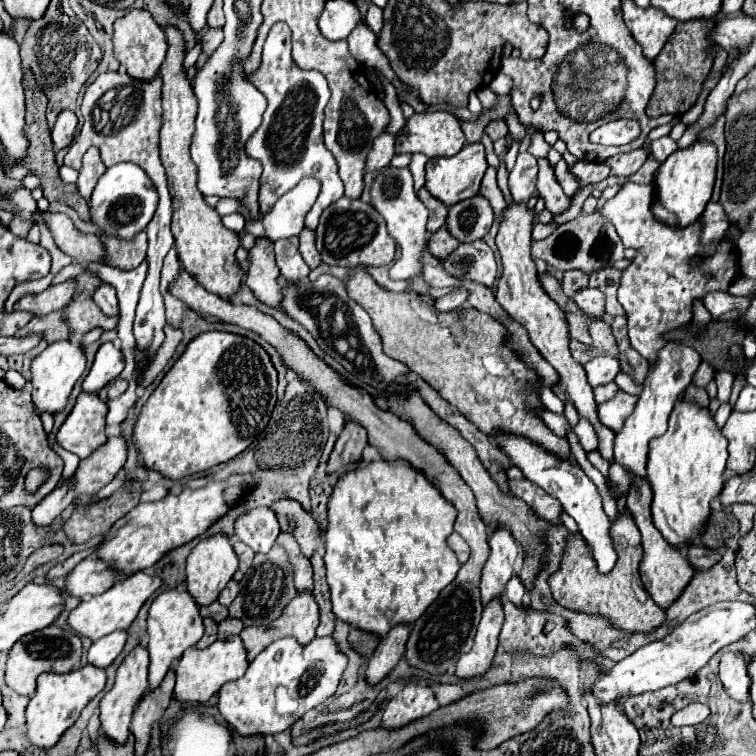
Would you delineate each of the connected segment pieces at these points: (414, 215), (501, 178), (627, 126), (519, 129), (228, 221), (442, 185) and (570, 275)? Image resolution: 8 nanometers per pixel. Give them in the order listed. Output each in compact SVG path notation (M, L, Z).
M396 166L382 168L370 186L370 198L372 198L372 206L384 216L384 220L388 224L388 234L396 240L396 244L402 250L402 258L398 262L394 262L394 266L390 268L390 278L410 280L410 278L422 274L420 256L428 244L428 230L426 230L428 210L420 202L420 198L416 196L410 170L408 168L396 168Z
M503 158L500 159L501 165L500 168L498 169L497 172L497 182L498 182L498 187L504 194L504 199L506 200L507 205L512 204L513 199L510 193L510 190L508 188L508 176L509 172L505 168L505 164L503 161Z
M610 120L600 128L596 128L590 134L590 140L605 146L621 146L638 138L638 134L640 134L640 126L636 120Z
M513 108L506 117L506 124L507 124L509 132L512 135L513 141L515 140L522 141L525 134L525 126L523 126L519 122L519 119Z
M232 213L222 217L222 222L230 230L239 233L245 227L245 219L239 213Z
M480 142L466 144L458 154L450 156L450 158L428 160L428 164L426 164L426 188L434 198L438 198L446 206L452 206L452 204L460 202L464 198L470 198L470 196L478 194L480 180L482 180L486 168L488 168L488 164L486 164L484 146Z
M570 270L570 272L564 272L564 278L562 278L562 290L572 296L576 290L588 286L588 274L584 274L582 270Z

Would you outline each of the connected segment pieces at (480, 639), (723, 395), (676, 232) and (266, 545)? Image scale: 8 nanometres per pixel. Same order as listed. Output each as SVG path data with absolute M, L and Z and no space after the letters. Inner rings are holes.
M492 598L482 612L482 620L478 624L476 636L474 636L474 646L468 654L462 654L458 664L456 664L456 676L460 678L470 678L476 674L484 674L492 658L496 654L498 646L498 634L504 624L504 608L500 598Z
M731 372L716 374L717 398L721 403L729 401L735 377Z
M626 182L614 198L596 208L598 214L610 218L616 232L622 236L624 246L638 250L638 256L622 272L618 300L626 310L630 344L646 360L654 360L656 350L664 346L664 332L674 330L692 318L694 298L702 300L704 294L712 290L726 292L738 276L738 252L728 240L720 240L718 244L702 248L698 242L700 222L694 222L684 230L668 228L652 216L652 198L654 188L650 184L642 186ZM692 256L704 256L704 264L690 266Z
M252 508L236 518L234 534L252 550L266 554L274 546L280 526L270 508Z

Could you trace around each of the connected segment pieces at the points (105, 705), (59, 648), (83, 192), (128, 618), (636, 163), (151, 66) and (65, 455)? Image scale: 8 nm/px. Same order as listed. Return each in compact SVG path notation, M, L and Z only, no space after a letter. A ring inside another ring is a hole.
M138 644L134 650L124 658L124 662L116 670L116 680L110 692L106 692L100 700L100 734L114 742L126 742L130 734L130 718L136 702L142 698L142 694L148 690L148 666L150 666L150 656L148 648Z
M48 626L44 630L32 632L24 638L20 638L10 654L8 654L8 662L6 662L6 674L4 680L6 684L24 696L32 696L36 690L36 678L42 672L56 672L56 674L64 674L74 670L80 664L80 656L82 656L82 640L78 638L76 632L68 630L68 634L62 628L56 626Z
M92 146L92 148L84 154L84 158L82 158L80 176L78 176L78 182L76 182L76 186L78 186L78 190L80 190L80 196L82 196L84 200L90 198L90 194L92 194L92 190L94 190L100 174L104 174L104 170L106 170L106 166L104 166L104 162L102 162L102 158L100 158L100 148Z
M136 572L136 574L128 576L128 578L124 578L122 582L116 582L112 588L108 588L100 596L92 596L90 600L82 600L70 612L68 626L72 630L76 630L82 638L88 638L92 642L106 636L106 634L110 634L110 632L114 632L114 630L126 630L134 622L134 618L136 618L138 610L142 608L142 604L154 594L154 590L160 584L162 584L160 578L148 576L144 572Z
M638 148L638 150L632 150L628 154L616 154L616 156L608 158L604 164L610 166L614 176L628 178L628 176L636 174L644 162L646 162L646 150Z
M130 10L126 16L118 18L114 22L114 34L112 34L112 44L114 44L114 56L122 66L126 66L128 74L138 80L150 80L158 74L160 64L166 58L166 36L164 30L154 22L152 14L148 10Z
M54 444L54 446L52 446L52 449L56 453L58 453L64 461L62 478L61 478L61 481L57 485L57 486L60 486L60 484L62 484L62 480L64 480L64 478L68 478L74 474L74 472L79 464L79 458L75 454L68 452L64 449L61 449L61 447L58 444Z

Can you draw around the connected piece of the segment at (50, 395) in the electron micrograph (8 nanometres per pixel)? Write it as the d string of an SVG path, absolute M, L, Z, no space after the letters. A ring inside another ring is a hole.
M58 340L46 346L46 350L42 354L38 354L32 360L30 372L32 372L32 402L36 406L36 414L40 412L58 412L66 406L66 398L72 392L72 386L76 384L76 380L82 376L86 368L86 354L80 342L76 340Z

